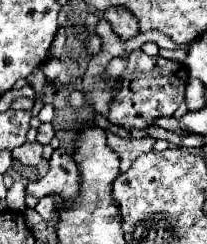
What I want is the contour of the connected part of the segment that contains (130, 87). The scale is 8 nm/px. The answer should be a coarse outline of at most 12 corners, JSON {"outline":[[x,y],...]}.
{"outline":[[135,50],[113,58],[121,82],[107,120],[127,130],[173,116],[187,68]]}

